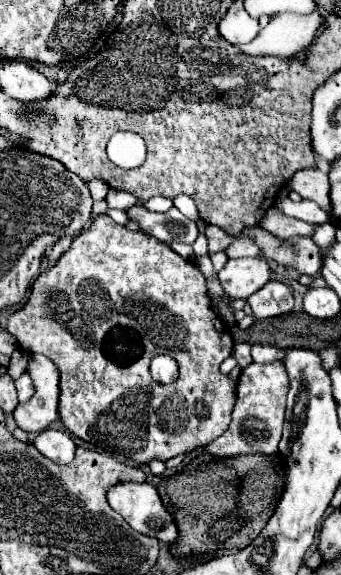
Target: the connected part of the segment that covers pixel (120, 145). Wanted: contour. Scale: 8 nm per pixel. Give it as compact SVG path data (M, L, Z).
M114 133L108 157L118 167L140 167L146 159L146 145L134 133Z

